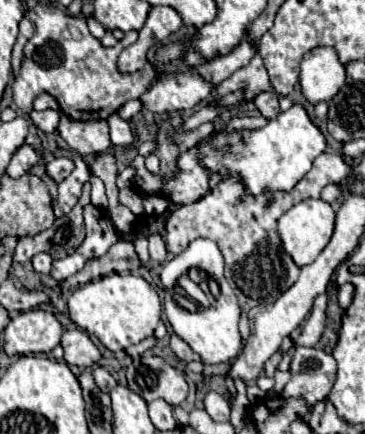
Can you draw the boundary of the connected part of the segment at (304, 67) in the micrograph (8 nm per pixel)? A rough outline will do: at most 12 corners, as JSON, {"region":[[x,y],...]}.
{"region":[[333,46],[301,60],[299,84],[311,102],[331,100],[345,84]]}

